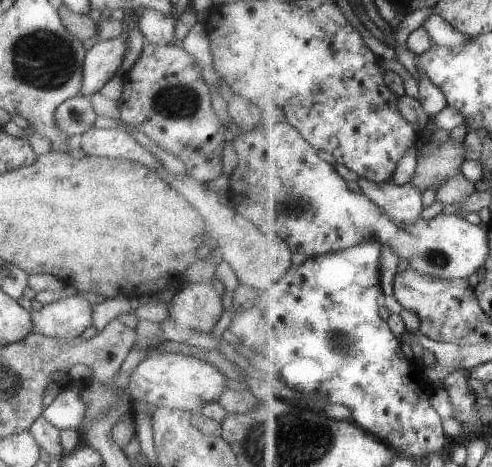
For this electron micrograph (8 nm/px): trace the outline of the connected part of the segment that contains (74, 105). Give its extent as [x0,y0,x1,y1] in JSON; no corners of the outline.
[55,94,96,136]

